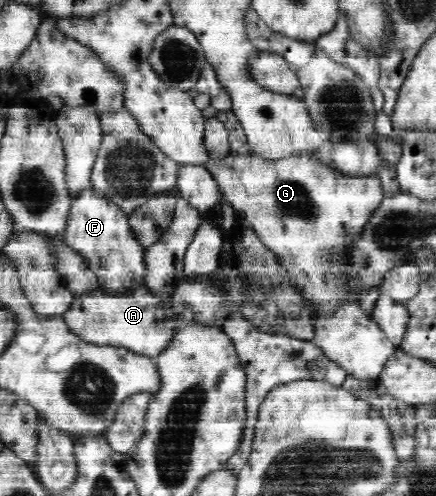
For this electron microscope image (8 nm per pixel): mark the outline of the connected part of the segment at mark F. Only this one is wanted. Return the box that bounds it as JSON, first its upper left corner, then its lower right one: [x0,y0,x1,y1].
[63,189,146,297]

